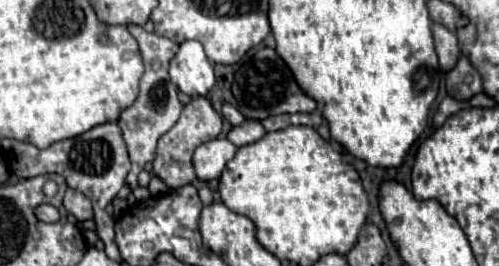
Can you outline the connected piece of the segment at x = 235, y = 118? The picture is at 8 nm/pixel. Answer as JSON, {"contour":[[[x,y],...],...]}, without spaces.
{"contour":[[[224,103],[224,105],[222,105],[222,115],[224,115],[224,119],[226,119],[230,125],[240,125],[240,123],[244,121],[242,113],[240,113],[236,107],[232,107],[230,103]]]}

